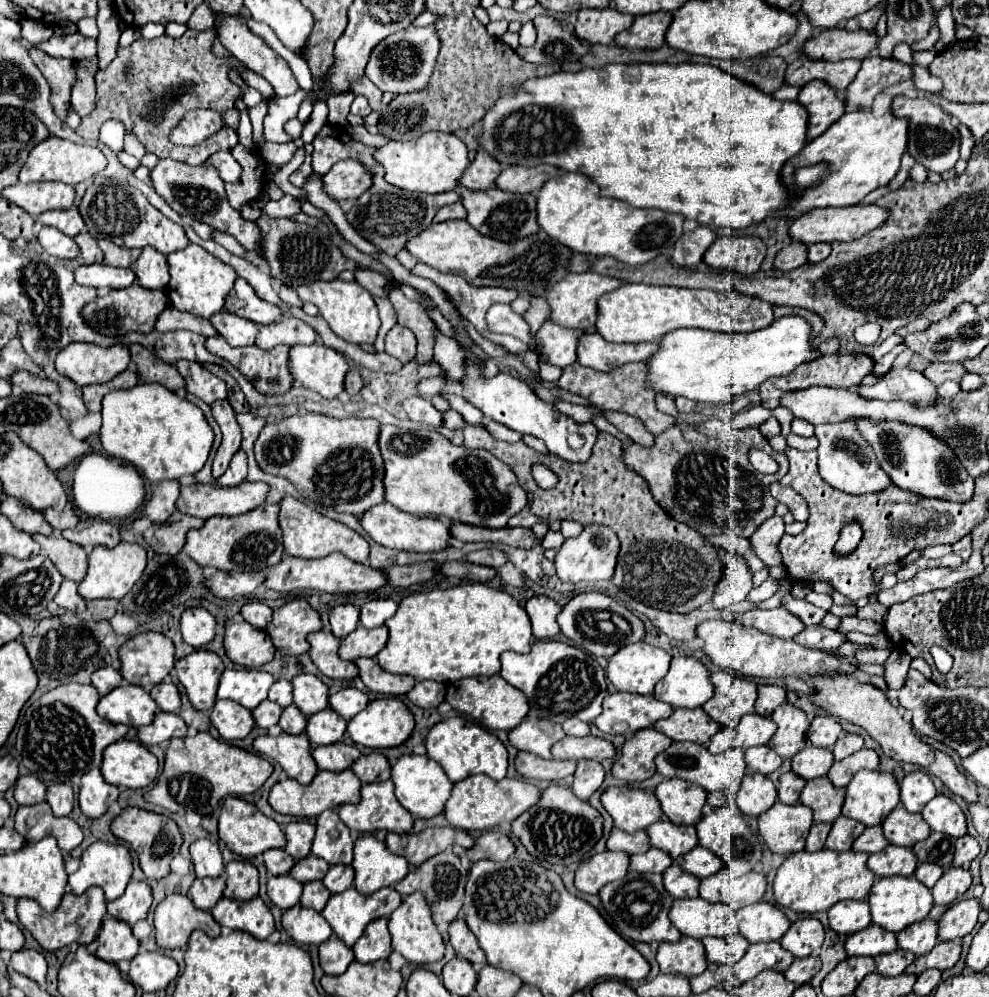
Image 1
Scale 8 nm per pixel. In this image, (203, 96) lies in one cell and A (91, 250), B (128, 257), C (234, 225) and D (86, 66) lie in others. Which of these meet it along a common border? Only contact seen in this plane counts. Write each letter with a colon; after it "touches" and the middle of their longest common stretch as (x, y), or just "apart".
A: apart
B: apart
C: touches (182, 161)
D: touches (95, 95)

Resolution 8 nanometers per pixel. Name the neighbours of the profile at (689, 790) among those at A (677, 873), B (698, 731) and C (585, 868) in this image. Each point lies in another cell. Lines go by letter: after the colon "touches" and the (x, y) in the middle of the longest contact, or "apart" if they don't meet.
A: apart
B: apart
C: apart

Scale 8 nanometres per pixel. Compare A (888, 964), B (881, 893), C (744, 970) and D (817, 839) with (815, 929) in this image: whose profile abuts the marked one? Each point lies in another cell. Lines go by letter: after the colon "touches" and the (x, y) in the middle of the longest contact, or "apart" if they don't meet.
A: apart
B: apart
C: touches (786, 949)
D: apart

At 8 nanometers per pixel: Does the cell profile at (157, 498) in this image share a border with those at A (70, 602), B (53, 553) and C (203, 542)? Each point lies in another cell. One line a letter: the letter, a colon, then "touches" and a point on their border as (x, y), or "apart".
A: apart
B: apart
C: apart

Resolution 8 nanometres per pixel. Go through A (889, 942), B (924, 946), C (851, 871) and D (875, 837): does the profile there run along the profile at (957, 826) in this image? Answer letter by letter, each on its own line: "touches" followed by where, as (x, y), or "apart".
A: apart
B: apart
C: apart
D: apart

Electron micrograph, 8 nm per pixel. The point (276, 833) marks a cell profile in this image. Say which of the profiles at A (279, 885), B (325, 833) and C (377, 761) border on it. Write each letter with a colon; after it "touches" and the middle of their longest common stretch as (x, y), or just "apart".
A: apart
B: apart
C: apart

